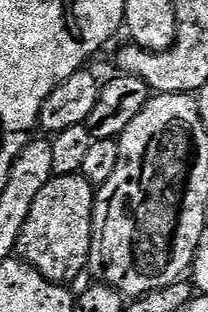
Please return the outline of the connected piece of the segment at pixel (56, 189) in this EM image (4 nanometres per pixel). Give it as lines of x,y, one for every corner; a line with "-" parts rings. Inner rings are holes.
79,172
65,177
52,176
38,197
34,199
30,213
26,216
25,226
16,243
19,256
32,265
48,281
57,283
72,283
76,276
82,274
88,267
88,256
92,254
92,239
94,236
94,214
96,212
97,190
92,182
87,181

